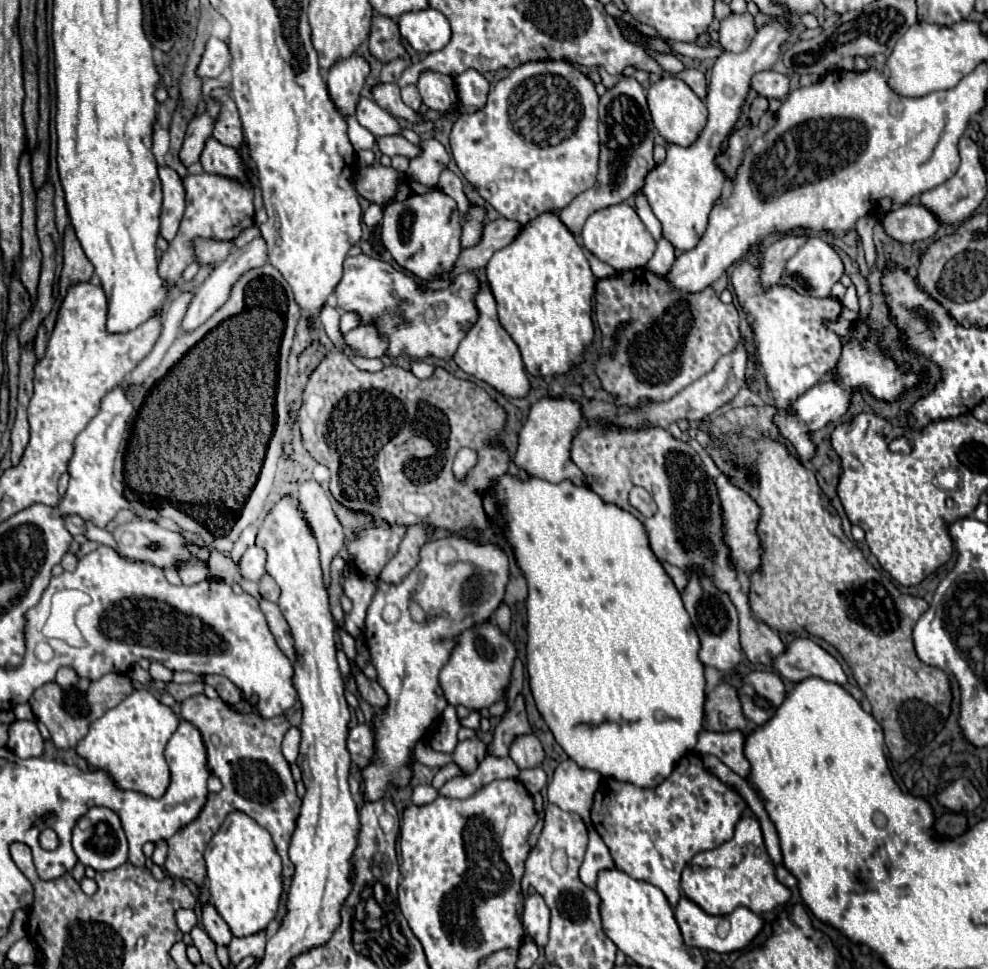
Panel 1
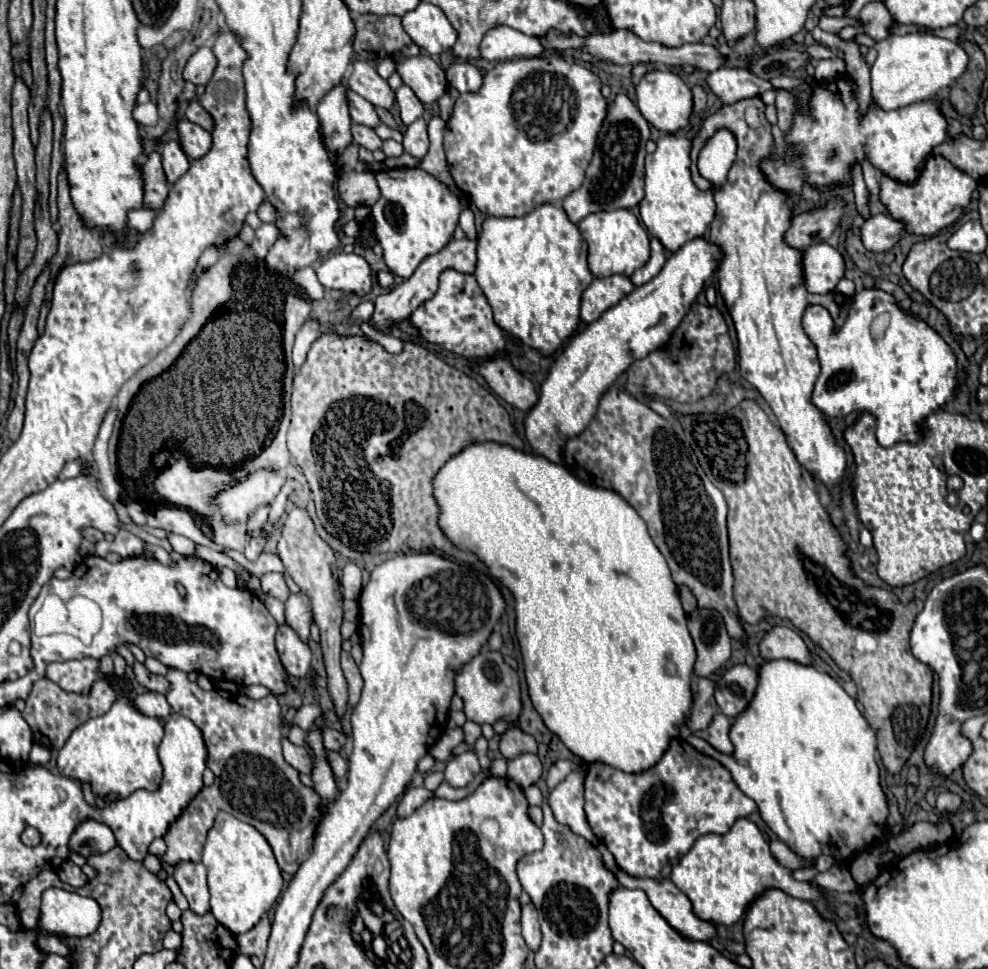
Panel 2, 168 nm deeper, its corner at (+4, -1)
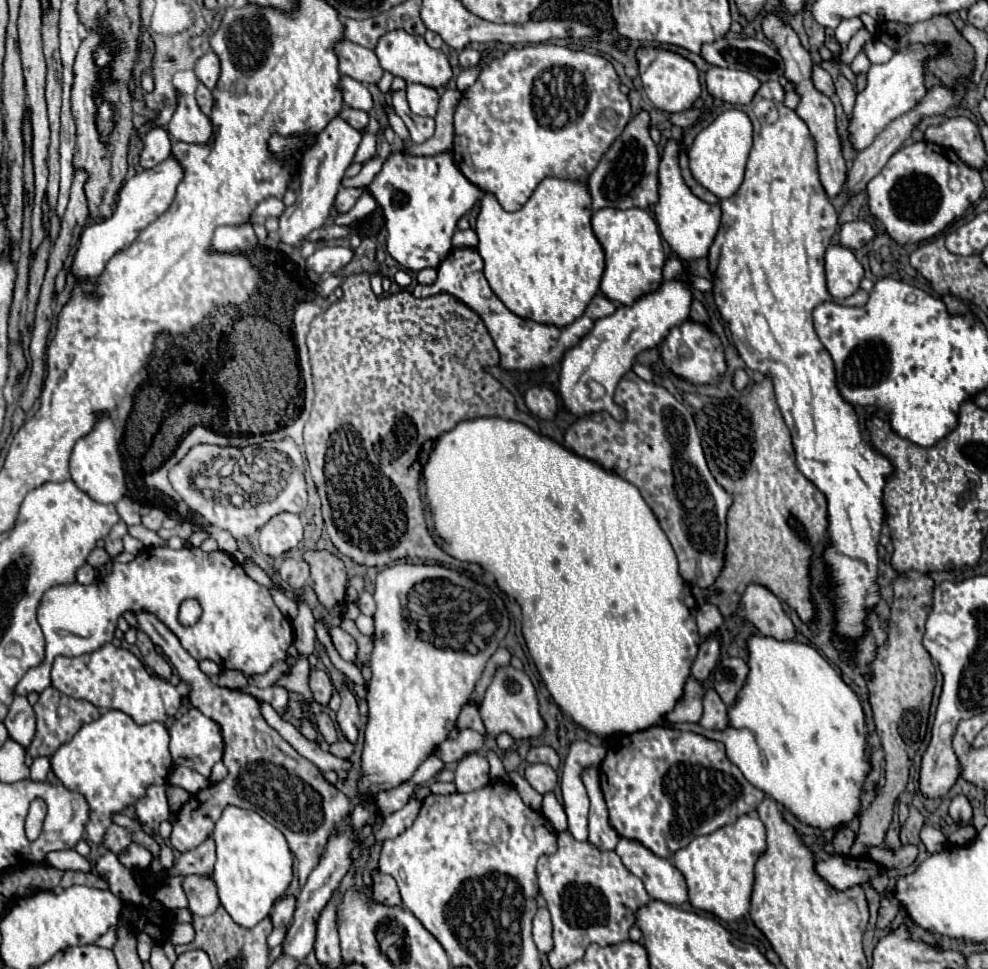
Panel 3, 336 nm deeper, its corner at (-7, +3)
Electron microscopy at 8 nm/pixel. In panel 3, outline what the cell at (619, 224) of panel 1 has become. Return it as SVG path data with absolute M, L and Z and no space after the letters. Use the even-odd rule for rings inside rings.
M603 208L593 214L591 224L597 240L605 250L605 274L601 280L601 292L609 300L617 304L631 304L661 284L661 268L665 262L663 244L655 220L645 210Z

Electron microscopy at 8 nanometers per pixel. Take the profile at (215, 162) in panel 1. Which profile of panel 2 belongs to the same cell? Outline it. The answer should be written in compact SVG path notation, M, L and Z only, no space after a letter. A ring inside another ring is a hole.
M186 118L176 122L176 132L178 132L180 148L184 150L184 154L188 158L202 158L212 146L210 132L204 130L202 126L196 126L196 124L188 122Z

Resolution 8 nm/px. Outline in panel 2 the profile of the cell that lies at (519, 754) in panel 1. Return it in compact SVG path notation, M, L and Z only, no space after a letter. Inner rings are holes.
M520 754L514 760L508 760L506 776L516 782L522 790L536 784L542 776L542 764L536 754Z

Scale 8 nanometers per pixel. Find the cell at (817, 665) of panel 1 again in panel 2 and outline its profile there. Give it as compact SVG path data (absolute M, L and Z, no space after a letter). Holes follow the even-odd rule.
M774 626L770 632L764 634L764 638L760 640L760 654L764 660L788 658L794 662L810 664L804 640L786 626Z

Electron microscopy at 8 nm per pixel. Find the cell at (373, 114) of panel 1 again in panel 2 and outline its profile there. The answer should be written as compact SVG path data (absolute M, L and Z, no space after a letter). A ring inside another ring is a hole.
M348 90L348 108L350 108L352 122L364 124L368 128L374 128L374 126L380 124L380 118L378 118L374 106L368 100L364 100L362 96L358 96L356 92L352 92L352 90Z

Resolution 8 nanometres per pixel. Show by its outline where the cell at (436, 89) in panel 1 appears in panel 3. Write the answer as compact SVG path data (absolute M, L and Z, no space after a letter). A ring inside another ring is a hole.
M393 30L393 32L387 32L377 48L375 48L375 54L383 66L383 70L391 72L393 76L399 76L403 78L407 84L413 84L413 82L419 82L423 86L431 86L435 90L441 90L447 86L447 82L451 80L453 72L451 72L451 64L447 60L447 56L441 52L441 50L433 50L425 44L425 40L421 36L413 36L413 34L407 34L405 30Z

